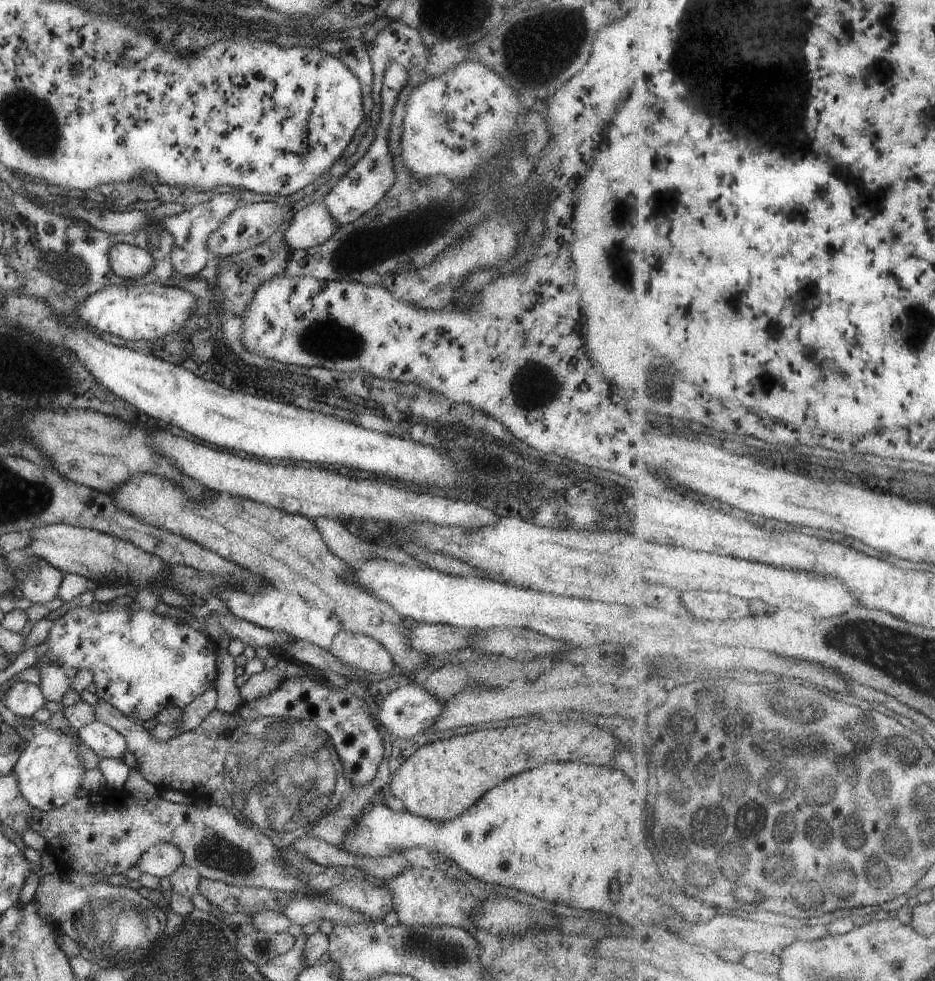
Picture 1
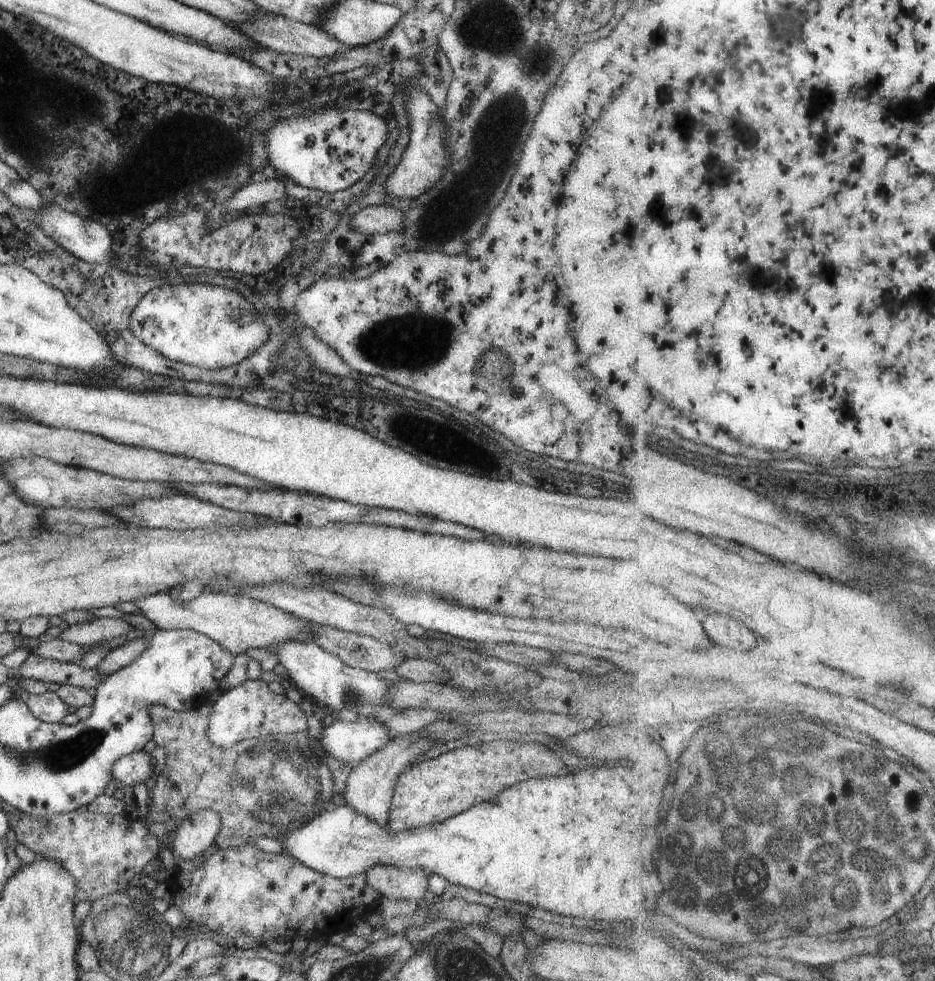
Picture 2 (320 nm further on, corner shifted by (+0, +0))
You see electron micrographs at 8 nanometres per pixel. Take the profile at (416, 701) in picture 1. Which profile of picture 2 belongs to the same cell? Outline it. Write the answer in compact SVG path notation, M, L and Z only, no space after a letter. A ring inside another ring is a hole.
M334 716L325 721L320 732L320 745L333 758L356 764L369 753L385 746L388 730L375 719L357 718L347 722Z

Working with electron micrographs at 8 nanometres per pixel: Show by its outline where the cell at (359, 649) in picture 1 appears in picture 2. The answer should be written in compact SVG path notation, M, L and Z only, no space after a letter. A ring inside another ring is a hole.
M405 658L393 669L399 678L414 683L445 683L448 672L437 663L423 658Z

